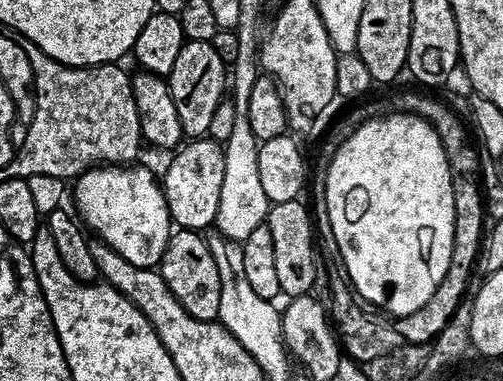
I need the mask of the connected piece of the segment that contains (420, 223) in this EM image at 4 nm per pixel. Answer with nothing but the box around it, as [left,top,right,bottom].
[324,111,454,317]

